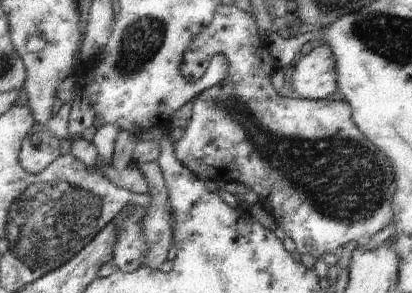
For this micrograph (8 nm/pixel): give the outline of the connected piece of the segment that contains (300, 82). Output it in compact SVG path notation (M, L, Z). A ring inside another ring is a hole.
M321 43L300 58L290 81L298 98L317 101L332 96L339 88L331 48Z

